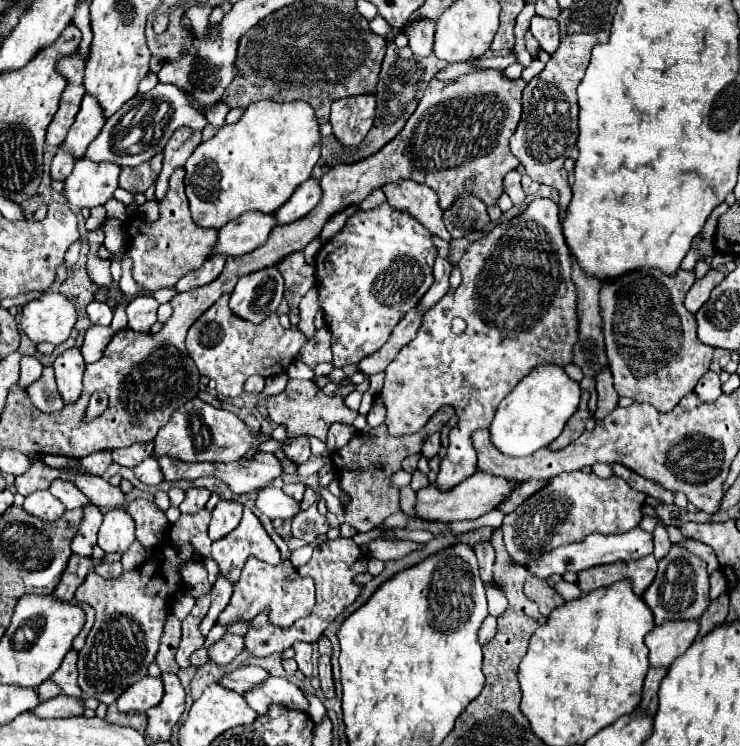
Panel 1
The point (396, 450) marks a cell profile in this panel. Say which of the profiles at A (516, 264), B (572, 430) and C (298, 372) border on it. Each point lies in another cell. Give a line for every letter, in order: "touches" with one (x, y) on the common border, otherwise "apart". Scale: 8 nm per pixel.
A: touches (413, 432)
B: apart
C: apart

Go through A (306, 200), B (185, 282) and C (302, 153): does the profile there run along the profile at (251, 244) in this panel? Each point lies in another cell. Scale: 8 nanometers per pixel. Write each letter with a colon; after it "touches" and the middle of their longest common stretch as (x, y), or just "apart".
A: touches (275, 219)
B: touches (218, 254)
C: touches (242, 214)

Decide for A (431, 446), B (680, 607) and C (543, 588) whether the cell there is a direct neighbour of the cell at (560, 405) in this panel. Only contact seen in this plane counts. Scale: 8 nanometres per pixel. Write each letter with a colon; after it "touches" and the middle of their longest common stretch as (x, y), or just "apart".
A: apart
B: apart
C: apart

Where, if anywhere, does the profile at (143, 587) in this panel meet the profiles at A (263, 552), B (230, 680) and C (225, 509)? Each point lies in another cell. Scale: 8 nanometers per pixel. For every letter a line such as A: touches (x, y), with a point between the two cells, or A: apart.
A: touches (214, 559)
B: apart
C: touches (208, 527)

